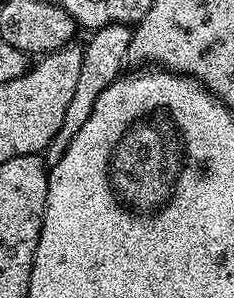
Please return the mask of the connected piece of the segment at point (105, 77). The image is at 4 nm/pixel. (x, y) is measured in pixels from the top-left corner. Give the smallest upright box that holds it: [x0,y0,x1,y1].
[44,24,132,166]

